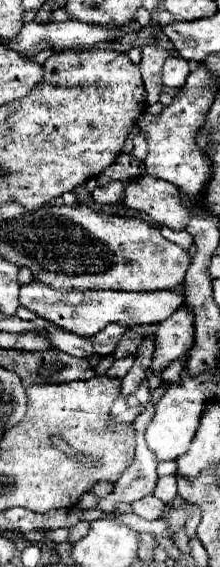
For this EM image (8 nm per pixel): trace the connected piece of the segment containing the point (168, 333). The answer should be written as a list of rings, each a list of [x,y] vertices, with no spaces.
[[[187,305],[179,307],[167,321],[157,325],[155,335],[157,335],[155,339],[157,349],[149,373],[159,373],[171,361],[181,359],[181,355],[187,355],[187,351],[193,347],[195,325],[191,309]]]

